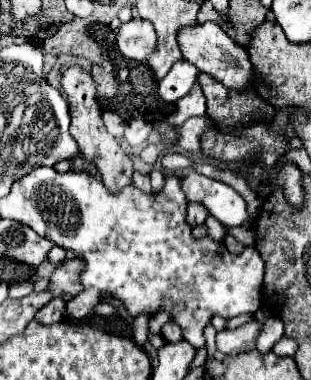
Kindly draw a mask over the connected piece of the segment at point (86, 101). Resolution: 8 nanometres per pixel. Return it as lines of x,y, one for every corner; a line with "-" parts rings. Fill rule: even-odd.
70,66
68,70
64,70
62,74
62,92
68,98
68,106
70,106
70,116
72,116
72,124
70,124
70,134
72,138
78,142
82,154
86,160
90,160
100,176
104,186
110,192
120,192
122,188
132,184
132,160
130,156
122,150
122,146
118,144
118,140
106,132
106,126
102,122
102,110
100,104
96,100
96,82
94,78
82,70
80,66

